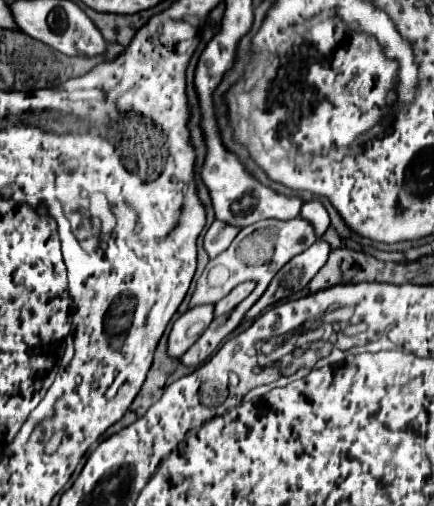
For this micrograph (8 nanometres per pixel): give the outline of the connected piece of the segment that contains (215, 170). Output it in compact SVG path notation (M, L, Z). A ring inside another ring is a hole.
M210 139L206 143L208 143L206 161L202 165L200 177L210 193L214 217L218 221L224 221L228 225L244 229L244 227L258 223L258 221L264 221L264 219L290 221L290 219L298 217L300 207L302 207L302 199L286 197L286 195L280 195L280 193L260 185L256 179L250 177L250 173L244 169L244 165L238 163L238 159L232 153L228 153L220 143L210 141Z

